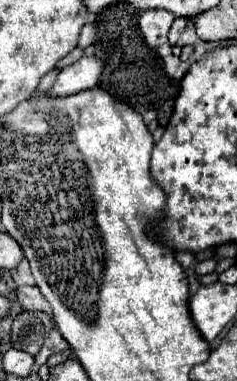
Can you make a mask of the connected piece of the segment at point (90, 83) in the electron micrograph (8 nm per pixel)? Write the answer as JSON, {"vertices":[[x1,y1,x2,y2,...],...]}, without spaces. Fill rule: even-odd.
{"vertices":[[83,56,79,62,63,68,55,80,55,84,45,92,45,96,63,98,75,92,83,92,93,88,99,82,103,70,103,62,95,56]]}

